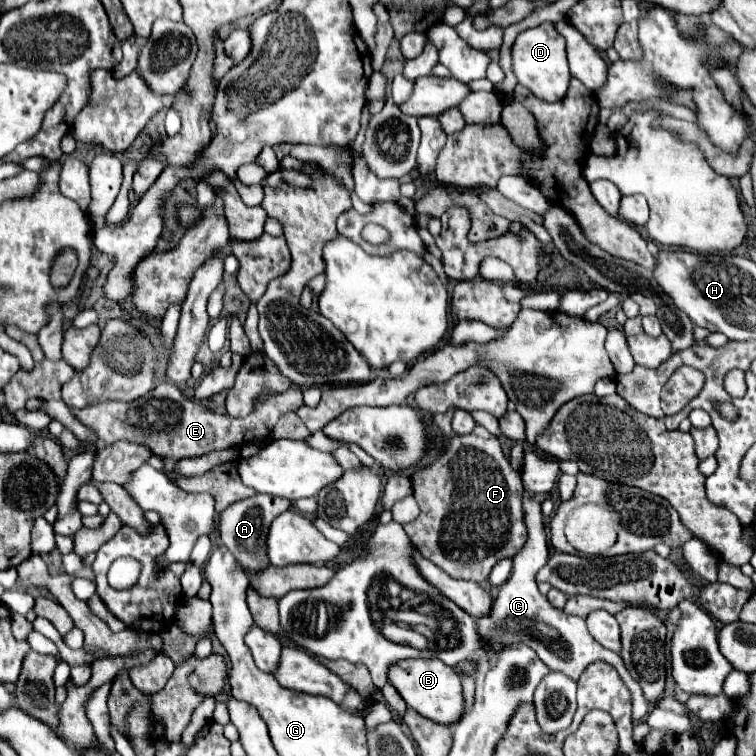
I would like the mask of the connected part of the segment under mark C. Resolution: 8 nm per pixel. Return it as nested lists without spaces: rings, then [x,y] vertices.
[[[525,452],[525,466],[521,472],[523,484],[525,484],[525,494],[523,494],[523,510],[525,510],[525,524],[529,530],[529,538],[525,542],[525,546],[519,550],[519,554],[513,560],[513,574],[511,578],[499,588],[497,598],[491,604],[491,612],[483,618],[477,620],[477,628],[479,628],[479,636],[483,640],[483,644],[487,648],[493,646],[507,646],[507,644],[515,644],[515,642],[523,642],[527,646],[531,646],[537,656],[551,668],[551,670],[559,670],[571,678],[579,678],[581,672],[597,660],[603,660],[607,664],[611,664],[617,672],[619,678],[623,680],[623,684],[627,684],[629,692],[631,692],[631,702],[633,702],[633,720],[639,722],[647,716],[649,712],[649,702],[645,700],[639,684],[631,678],[631,674],[627,672],[627,668],[623,666],[623,660],[619,654],[615,654],[613,650],[603,648],[587,630],[587,624],[583,618],[579,616],[569,616],[563,610],[557,610],[549,604],[549,600],[539,592],[537,582],[535,582],[535,574],[539,572],[539,568],[543,568],[543,564],[547,564],[549,560],[549,548],[547,548],[547,536],[543,530],[543,516],[541,516],[541,504],[539,502],[531,502],[529,498],[533,494],[539,492],[549,492],[555,486],[555,480],[559,476],[559,464],[557,462],[545,462],[541,458],[537,458],[533,452]]]

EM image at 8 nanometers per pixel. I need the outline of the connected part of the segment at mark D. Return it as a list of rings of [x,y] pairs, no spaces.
[[[545,22],[541,26],[523,30],[511,48],[511,56],[513,56],[513,74],[517,76],[519,84],[529,88],[537,98],[547,102],[557,102],[565,96],[571,74],[565,56],[565,40],[557,32],[553,22]]]

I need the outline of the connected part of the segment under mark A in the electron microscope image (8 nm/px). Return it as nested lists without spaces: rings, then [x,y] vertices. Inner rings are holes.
[[[255,494],[247,500],[239,500],[239,502],[231,504],[227,510],[221,512],[221,520],[219,520],[221,540],[243,568],[247,568],[249,572],[257,572],[257,570],[261,570],[269,564],[267,548],[265,548],[269,524],[275,516],[283,514],[289,508],[291,508],[289,500],[275,498],[275,496],[269,496],[269,494]]]

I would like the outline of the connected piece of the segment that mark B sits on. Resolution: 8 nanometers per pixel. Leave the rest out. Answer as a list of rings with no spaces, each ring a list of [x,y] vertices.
[[[415,658],[415,660],[399,660],[387,672],[389,682],[401,694],[409,708],[417,710],[421,716],[439,722],[439,724],[453,724],[463,714],[463,694],[461,694],[461,678],[455,670],[443,664],[437,658]]]

